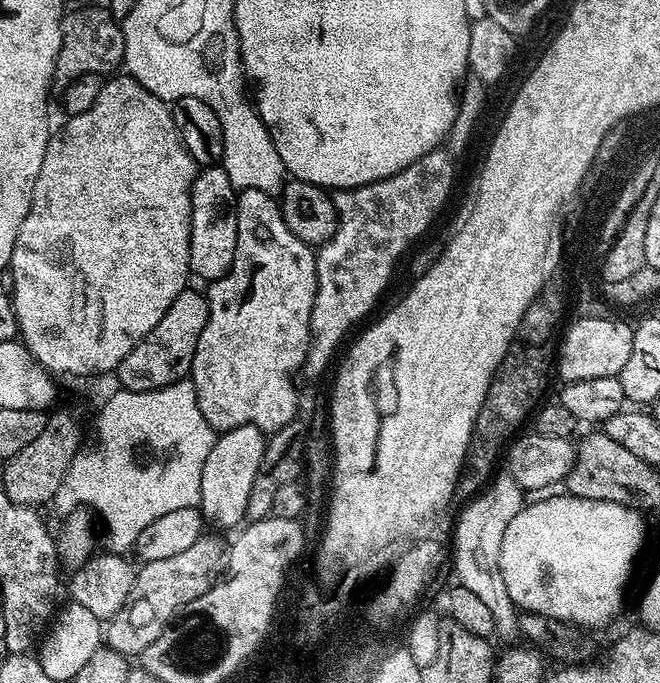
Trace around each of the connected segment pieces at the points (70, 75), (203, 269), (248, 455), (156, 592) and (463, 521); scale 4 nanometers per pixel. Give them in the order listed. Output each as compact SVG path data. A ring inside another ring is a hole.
M107 7L80 8L77 12L69 11L62 25L62 46L56 59L55 79L61 80L61 85L67 86L71 80L82 78L86 74L103 77L112 74L124 62L124 29ZM116 68L116 69L115 69ZM108 72L108 73L104 73Z
M208 166L197 171L190 194L190 272L195 279L197 276L203 282L211 282L230 270L238 246L237 195L238 189L230 182L223 166Z
M247 424L221 433L211 448L210 457L202 470L200 509L204 518L224 528L239 527L247 517L250 489L254 478L263 468L267 439L260 429Z
M205 534L182 554L162 558L159 562L140 564L127 604L120 613L107 621L107 647L129 658L143 657L146 646L150 646L150 642L154 642L154 638L158 638L164 628L192 605L194 598L202 598L202 594L212 589L221 575L220 568L222 572L225 560L226 544L216 536Z
M510 474L497 475L490 486L485 487L469 503L469 508L455 521L452 533L452 566L456 568L457 583L471 590L490 609L494 617L495 635L504 640L519 637L519 611L510 598L506 582L502 577L501 552L502 539L506 534L506 526L525 505L525 489Z

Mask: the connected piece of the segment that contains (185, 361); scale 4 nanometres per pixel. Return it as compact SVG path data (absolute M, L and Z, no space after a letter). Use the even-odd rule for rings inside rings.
M195 287L185 288L174 302L170 302L170 310L162 314L162 322L122 358L116 367L115 379L120 379L119 387L126 392L149 392L170 386L174 382L185 379L191 373L194 362L194 350L198 346L198 334L202 334L202 326L208 321L208 298L203 291L195 292Z

